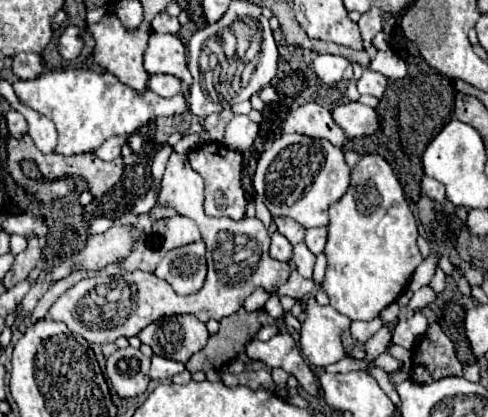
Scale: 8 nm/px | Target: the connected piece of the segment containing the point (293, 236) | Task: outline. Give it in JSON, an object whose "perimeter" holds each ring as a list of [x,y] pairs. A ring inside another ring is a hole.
{"perimeter":[[[274,217],[274,223],[278,227],[278,233],[284,235],[292,245],[304,241],[304,229],[290,217]]]}

